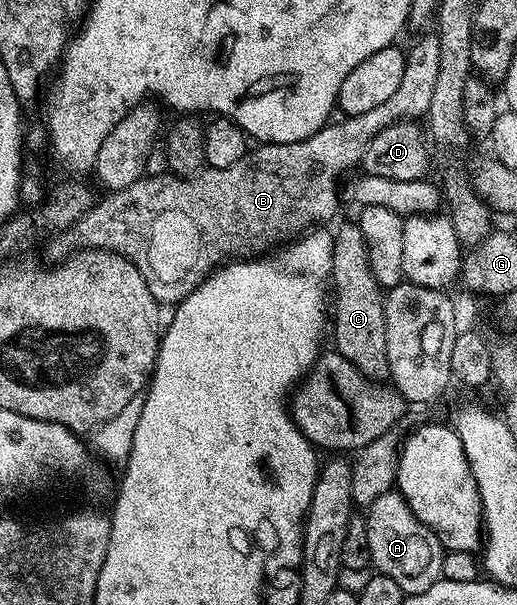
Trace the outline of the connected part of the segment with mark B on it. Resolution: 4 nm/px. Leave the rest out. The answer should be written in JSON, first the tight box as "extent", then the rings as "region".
{"extent":[50,36,440,308],"region":[[[426,36],[423,42],[415,44],[411,50],[405,51],[406,63],[404,64],[404,80],[400,80],[400,88],[396,88],[396,93],[389,100],[384,100],[384,104],[372,108],[372,112],[362,112],[360,116],[352,116],[351,118],[343,117],[342,122],[337,120],[331,121],[313,134],[310,138],[305,138],[299,142],[279,142],[277,144],[262,144],[257,148],[251,149],[236,164],[232,164],[232,168],[203,168],[197,174],[189,176],[179,176],[172,173],[164,173],[160,176],[144,176],[140,180],[136,180],[136,184],[128,184],[128,188],[116,190],[107,193],[106,198],[99,197],[90,211],[80,220],[76,220],[76,224],[72,224],[72,228],[62,231],[53,239],[54,247],[51,248],[50,254],[54,260],[62,260],[67,256],[79,250],[111,250],[117,254],[123,254],[129,262],[136,264],[136,268],[140,268],[140,276],[144,276],[144,280],[148,284],[148,292],[152,292],[152,296],[163,307],[173,308],[179,302],[191,294],[205,278],[209,278],[219,266],[223,265],[227,260],[237,259],[239,256],[258,256],[263,252],[269,251],[277,238],[293,239],[295,236],[301,235],[303,232],[309,231],[311,228],[317,227],[319,224],[326,224],[326,221],[333,216],[338,210],[338,198],[340,202],[340,182],[338,186],[338,178],[345,179],[347,177],[346,170],[353,171],[355,167],[361,163],[366,149],[374,137],[380,132],[384,132],[384,128],[388,128],[393,122],[401,122],[403,120],[422,120],[430,113],[430,105],[432,104],[432,96],[436,89],[436,80],[440,80],[440,40],[436,36]]]}

